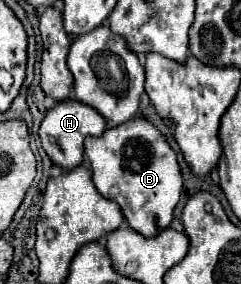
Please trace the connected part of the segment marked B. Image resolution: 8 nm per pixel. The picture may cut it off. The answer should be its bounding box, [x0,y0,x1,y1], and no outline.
[84,117,182,237]

